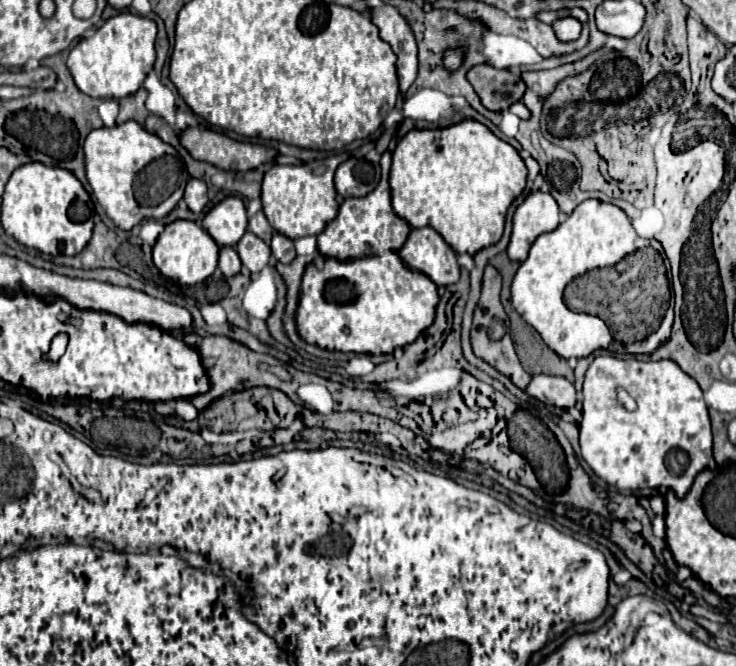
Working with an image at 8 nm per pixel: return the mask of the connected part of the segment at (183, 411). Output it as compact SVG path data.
M184 398L174 400L174 410L176 410L176 414L178 414L180 418L184 418L184 420L194 420L196 414L198 414L198 410L196 410L188 400L184 400Z

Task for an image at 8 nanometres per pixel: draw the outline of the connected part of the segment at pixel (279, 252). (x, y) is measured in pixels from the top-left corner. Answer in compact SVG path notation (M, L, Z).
M274 234L274 238L272 238L272 242L270 242L270 248L272 248L272 254L282 262L290 262L294 256L296 256L296 252L294 252L294 242L292 240L288 240L286 236L282 236L282 234Z

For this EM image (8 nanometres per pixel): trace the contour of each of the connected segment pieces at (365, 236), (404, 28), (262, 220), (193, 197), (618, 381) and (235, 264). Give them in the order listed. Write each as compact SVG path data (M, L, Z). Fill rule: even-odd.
M385 151L381 155L381 179L380 184L366 196L362 198L346 198L340 204L338 216L318 234L318 250L322 256L332 256L336 260L350 260L350 258L362 258L362 256L374 256L380 254L382 250L394 250L398 252L408 234L410 234L410 224L402 220L392 204L390 204L389 171L392 162L392 154Z
M392 6L372 8L370 16L380 30L380 38L386 40L392 46L394 54L398 56L396 70L398 70L400 94L403 100L406 100L406 90L418 76L418 48L414 34L406 24L406 20Z
M258 212L258 214L254 214L250 220L248 220L248 230L250 232L254 232L258 238L262 238L266 244L270 242L270 238L272 238L272 226L268 224L268 220L266 220L266 216L264 216L264 212Z
M198 178L188 180L186 190L184 190L184 200L192 212L202 212L204 206L208 204L208 194L206 194L206 184Z
M596 356L590 368L584 376L584 388L582 388L584 400L582 400L582 422L580 422L580 450L586 464L594 470L598 478L604 482L620 488L620 490L640 490L640 488L666 488L672 490L678 498L682 498L696 474L708 466L712 458L712 432L710 432L710 418L708 418L708 406L704 402L702 390L694 378L690 378L676 362L668 360L636 360L636 358L614 358L614 356ZM622 386L638 404L634 412L626 412L624 408L618 408L614 402L614 388ZM680 448L688 454L688 464L682 466L682 472L672 474L666 464L664 456L668 450Z
M222 246L220 256L218 256L218 266L220 266L220 270L226 278L238 274L240 266L242 266L242 262L238 258L238 252L232 246Z

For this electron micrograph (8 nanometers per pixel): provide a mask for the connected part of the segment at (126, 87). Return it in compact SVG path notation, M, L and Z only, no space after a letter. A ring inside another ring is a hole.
M132 12L108 18L90 38L82 38L68 54L68 70L76 86L94 98L124 98L134 94L156 60L156 22Z

